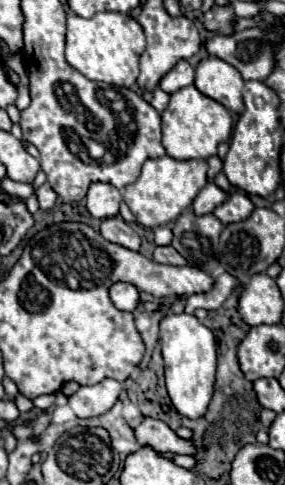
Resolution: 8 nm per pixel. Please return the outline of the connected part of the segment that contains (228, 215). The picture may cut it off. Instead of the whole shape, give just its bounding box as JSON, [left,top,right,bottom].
[215,192,253,224]

